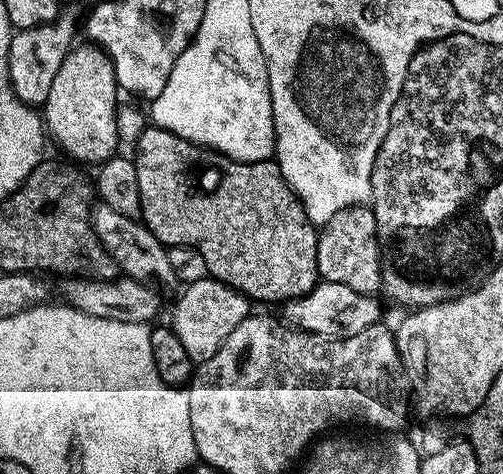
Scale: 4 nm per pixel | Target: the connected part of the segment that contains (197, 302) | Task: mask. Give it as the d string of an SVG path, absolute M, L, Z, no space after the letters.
M210 276L186 283L182 287L183 295L175 304L175 311L171 314L169 325L175 331L177 340L181 340L185 352L192 356L209 356L225 344L229 332L241 324L253 310L250 306L248 295L242 290L235 290L231 286L226 286L224 282L219 282Z

